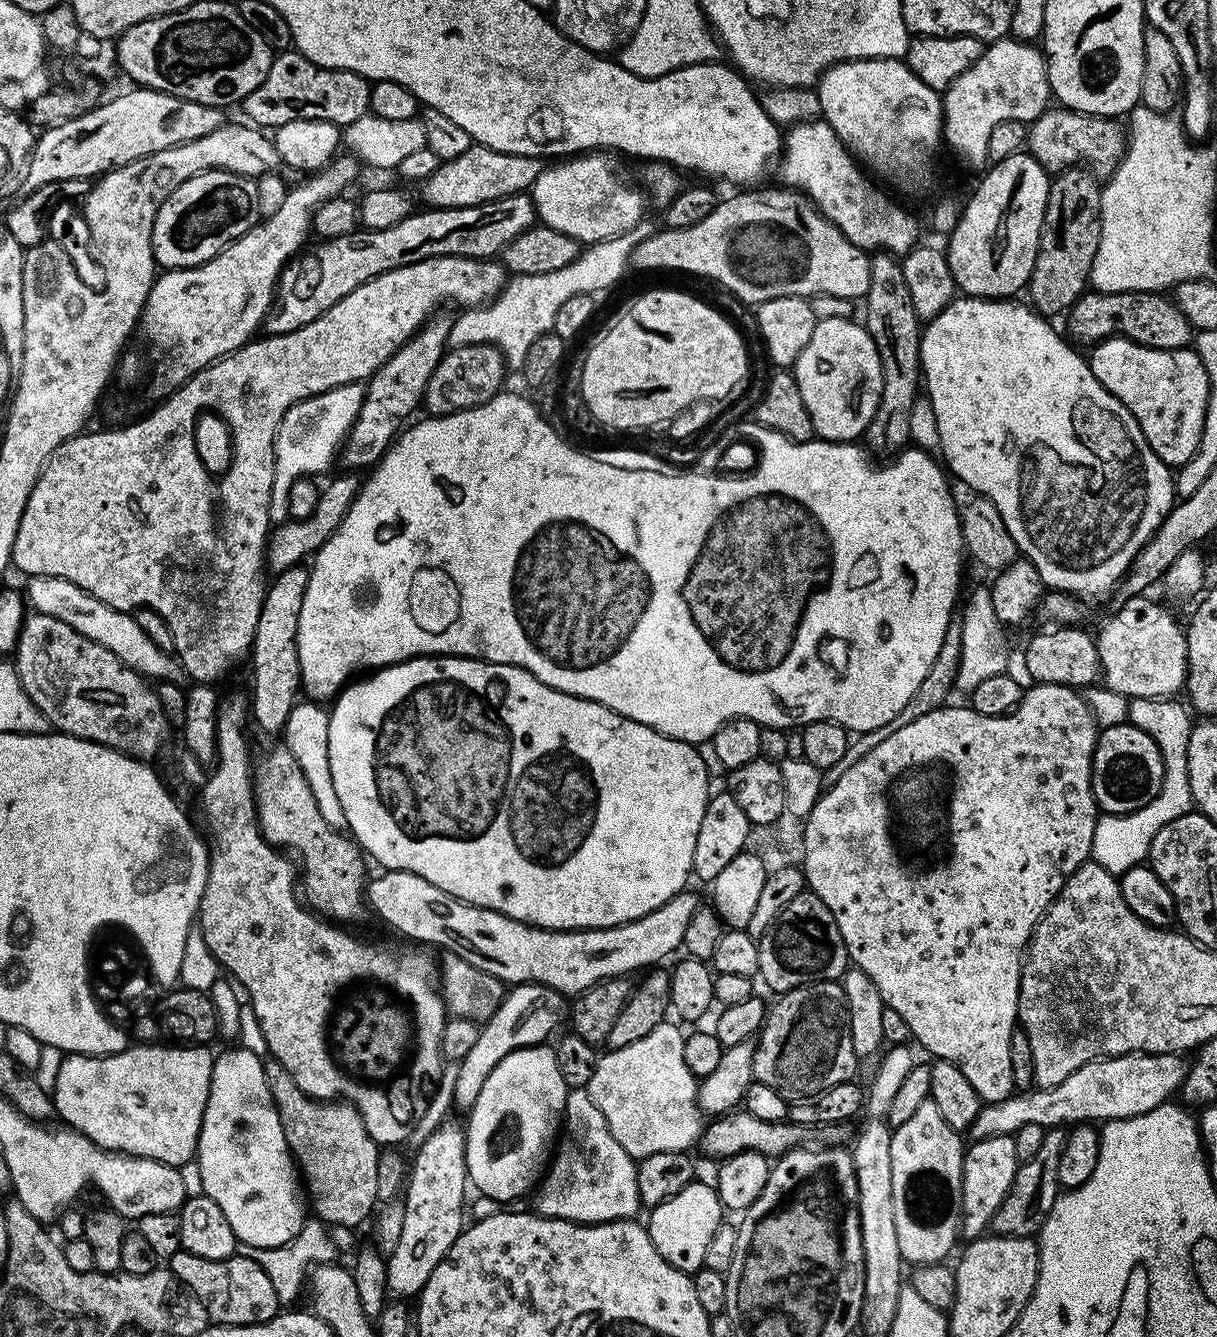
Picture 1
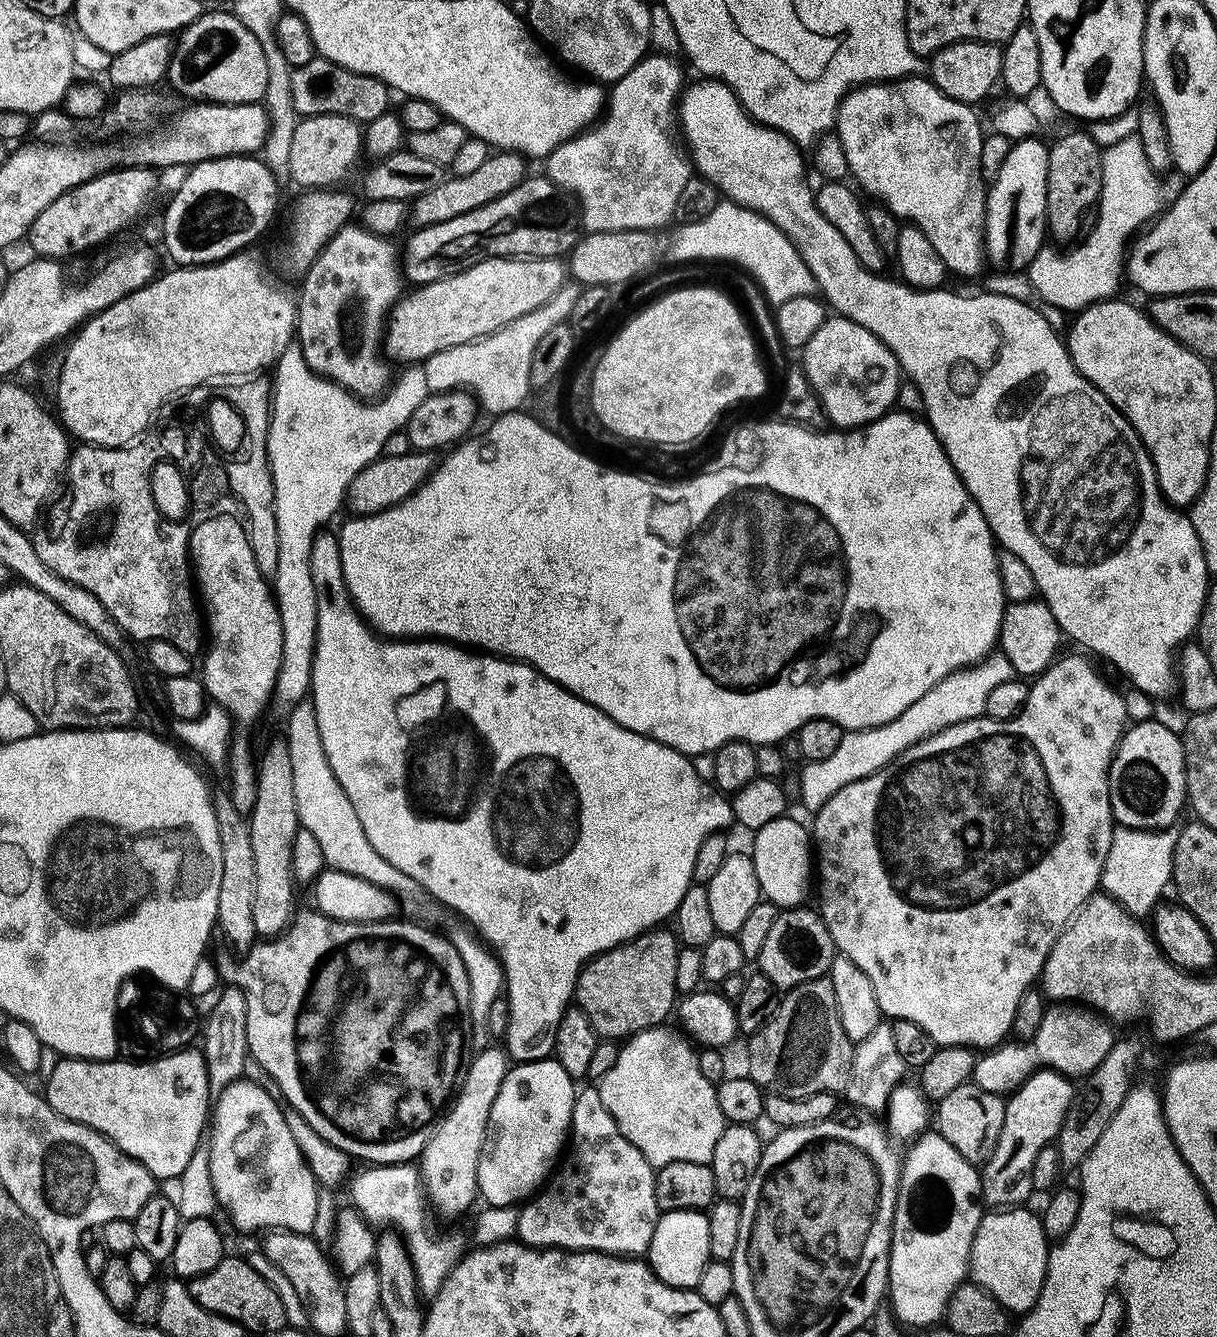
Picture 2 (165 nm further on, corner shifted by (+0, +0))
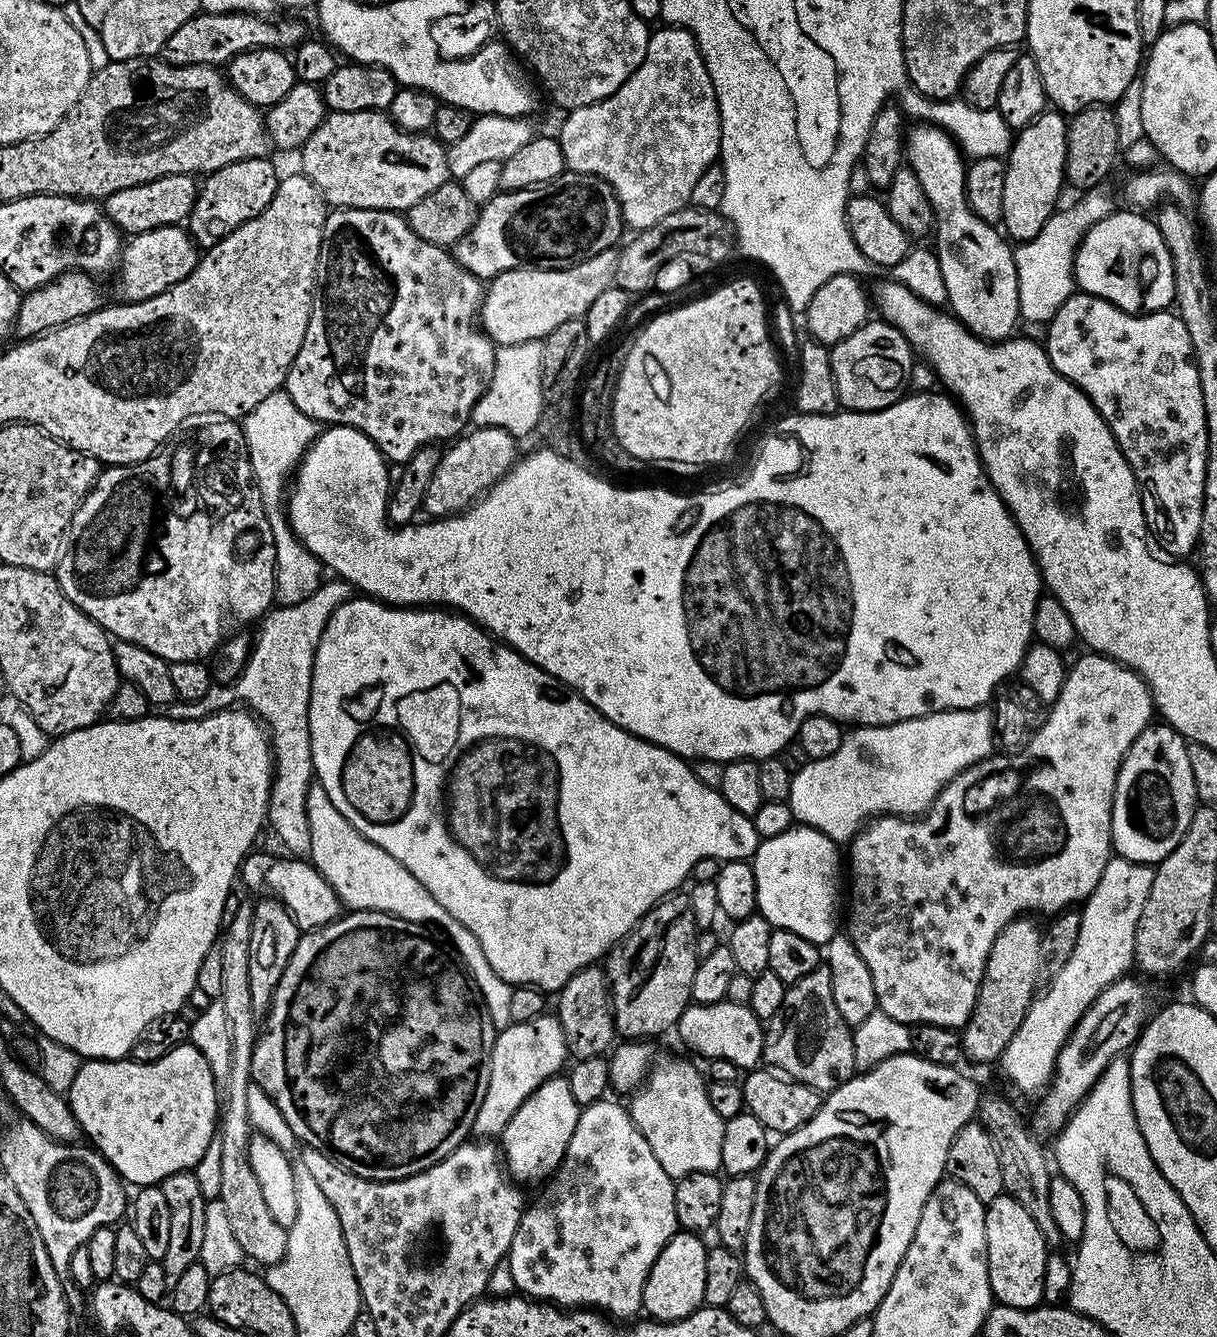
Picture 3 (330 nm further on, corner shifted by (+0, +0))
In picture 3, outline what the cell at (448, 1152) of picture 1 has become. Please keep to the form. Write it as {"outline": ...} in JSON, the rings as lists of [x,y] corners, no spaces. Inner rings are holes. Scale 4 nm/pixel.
{"outline":[[[541,1014],[533,1020],[512,1023],[509,1028],[499,1029],[492,1047],[490,1078],[482,1106],[478,1106],[478,1118],[474,1118],[473,1133],[480,1138],[499,1137],[522,1102],[526,1102],[544,1082],[555,1077],[561,1071],[559,1068],[565,1067],[564,1060],[568,1059],[566,1038],[555,1015]]]}

